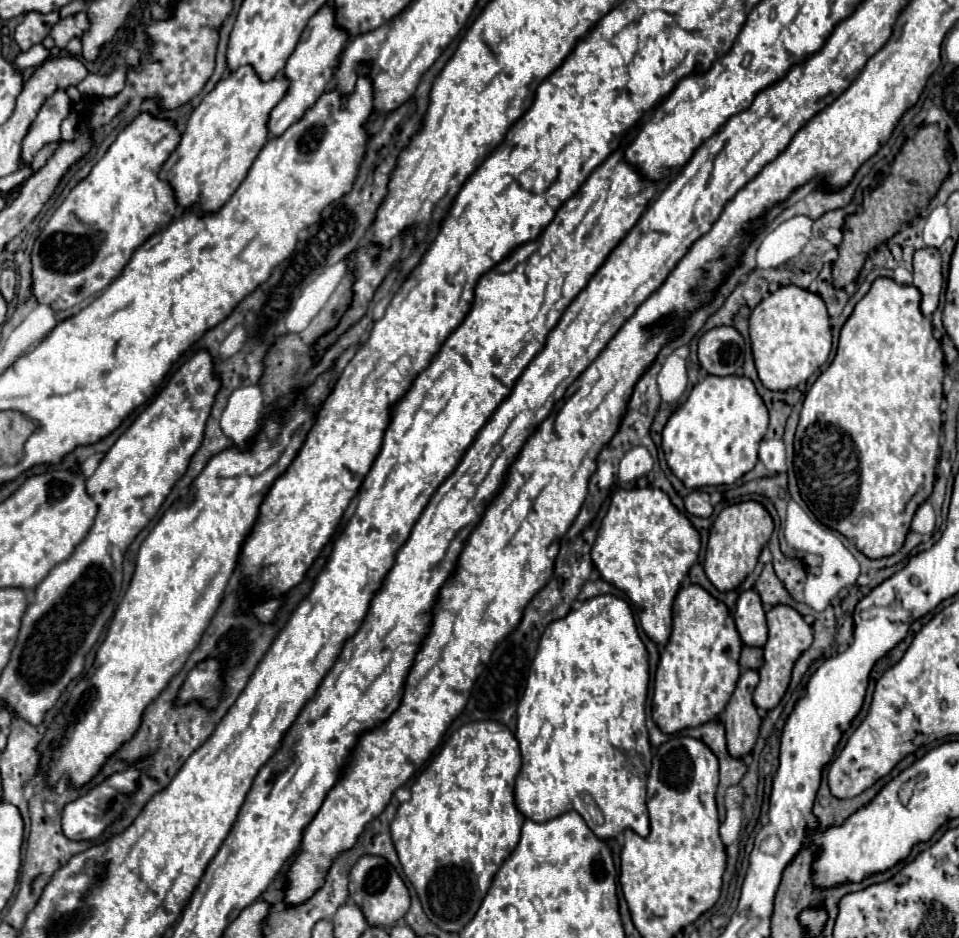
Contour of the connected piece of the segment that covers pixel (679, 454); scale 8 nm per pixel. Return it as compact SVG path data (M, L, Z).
M708 374L668 418L662 432L662 450L670 470L690 490L732 484L758 462L758 444L768 424L768 410L750 378Z

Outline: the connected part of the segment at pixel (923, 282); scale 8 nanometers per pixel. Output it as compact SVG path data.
M922 248L914 252L914 286L922 292L922 314L930 318L938 308L942 290L942 254L938 248Z

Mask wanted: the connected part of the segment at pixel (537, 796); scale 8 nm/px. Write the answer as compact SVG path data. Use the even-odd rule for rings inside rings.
M612 594L594 596L584 600L576 610L570 610L562 620L546 626L530 668L526 692L518 704L516 738L522 750L522 770L516 778L514 798L526 818L546 822L568 810L576 810L602 840L626 828L632 828L640 836L650 832L646 778L652 752L644 712L648 678L648 652L638 636L634 614L626 600Z

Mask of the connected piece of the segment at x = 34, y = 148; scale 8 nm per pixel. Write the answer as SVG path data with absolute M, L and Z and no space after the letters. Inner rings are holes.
M56 90L44 102L26 138L22 140L22 150L20 150L22 164L30 164L42 146L60 140L60 124L70 114L70 108L72 100L66 96L66 90Z

